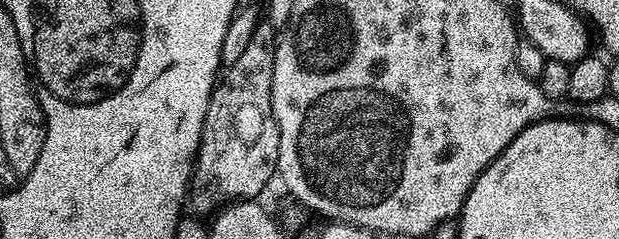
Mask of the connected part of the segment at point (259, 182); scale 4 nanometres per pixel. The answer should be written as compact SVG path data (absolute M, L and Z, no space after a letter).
M260 21L253 31L253 37L246 43L241 57L228 66L216 82L215 91L209 101L209 109L205 113L199 154L195 156L193 168L193 186L189 191L189 207L192 207L190 210L196 216L210 216L216 209L232 201L258 200L259 194L266 189L267 182L271 178L273 180L276 178L279 166L279 126L275 120L271 100L276 38L276 28L266 21Z

